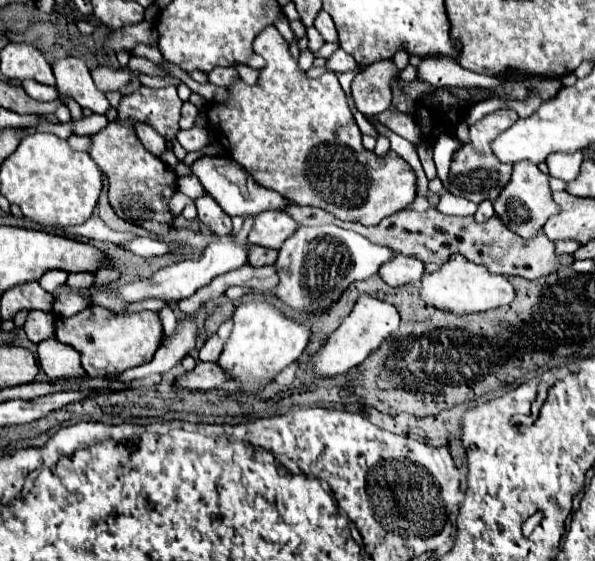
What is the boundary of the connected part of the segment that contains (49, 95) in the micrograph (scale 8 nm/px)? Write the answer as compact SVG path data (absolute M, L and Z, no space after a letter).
M22 80L22 88L26 90L26 94L30 98L40 100L40 102L52 102L58 98L58 90L54 86L46 86L46 84L40 84L34 80Z

